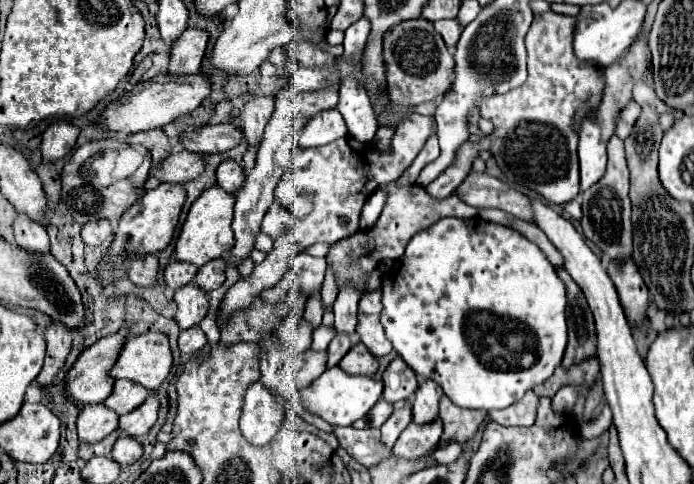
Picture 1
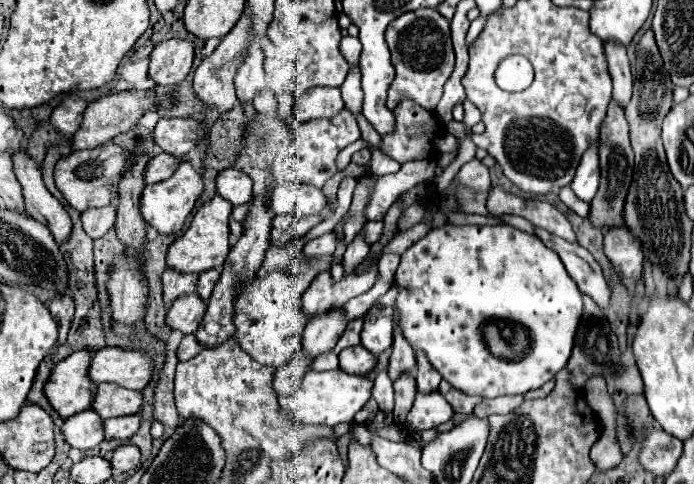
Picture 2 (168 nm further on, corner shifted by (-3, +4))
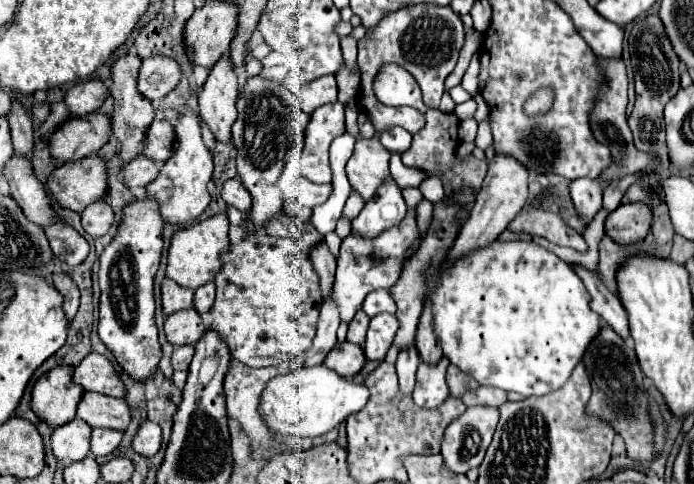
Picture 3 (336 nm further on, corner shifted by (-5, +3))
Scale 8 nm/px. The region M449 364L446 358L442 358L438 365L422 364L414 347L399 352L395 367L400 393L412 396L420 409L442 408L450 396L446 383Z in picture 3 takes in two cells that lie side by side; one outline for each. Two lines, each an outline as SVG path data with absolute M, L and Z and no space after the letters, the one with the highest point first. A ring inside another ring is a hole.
M416 348L405 349L398 353L395 363L398 387L403 396L412 396L416 385L416 374L422 364Z
M442 358L438 365L419 364L416 374L416 385L412 400L420 409L436 410L450 396L446 383L446 372L449 361Z

